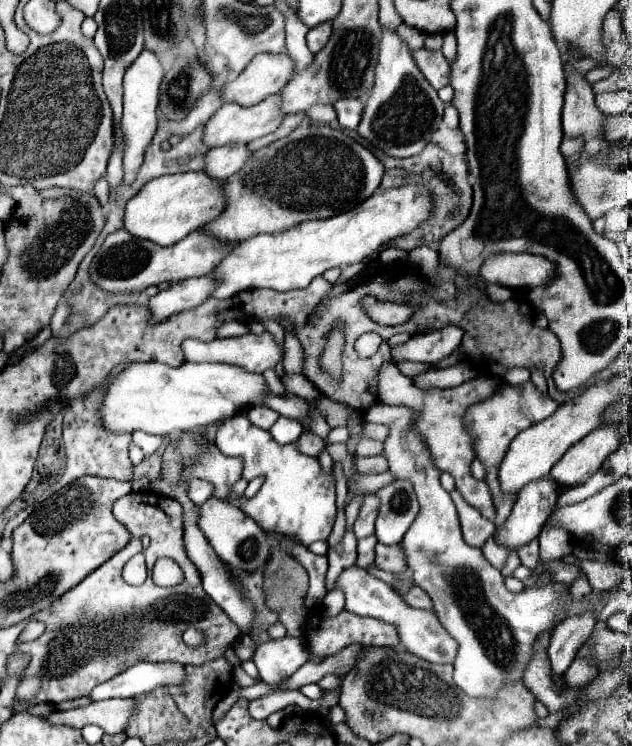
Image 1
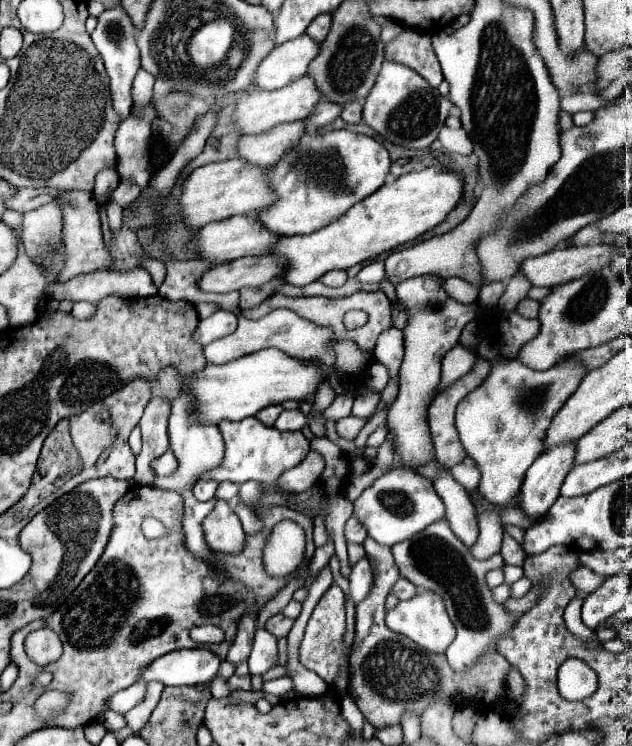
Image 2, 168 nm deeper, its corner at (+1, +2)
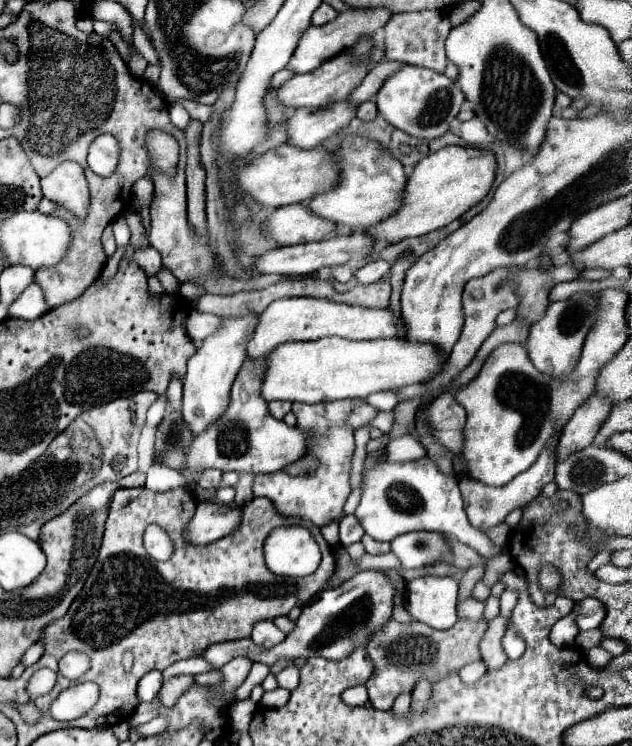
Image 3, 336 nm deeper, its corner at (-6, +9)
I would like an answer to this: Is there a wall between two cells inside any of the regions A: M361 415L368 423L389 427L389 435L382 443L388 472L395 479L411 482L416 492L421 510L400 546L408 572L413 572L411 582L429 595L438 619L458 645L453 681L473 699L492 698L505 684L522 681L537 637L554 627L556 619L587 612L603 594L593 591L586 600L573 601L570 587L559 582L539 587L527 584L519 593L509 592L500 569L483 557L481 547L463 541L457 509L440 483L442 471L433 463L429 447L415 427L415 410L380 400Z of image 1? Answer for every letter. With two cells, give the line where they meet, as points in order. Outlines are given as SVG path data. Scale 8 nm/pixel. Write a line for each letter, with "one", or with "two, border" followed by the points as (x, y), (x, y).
A: one

